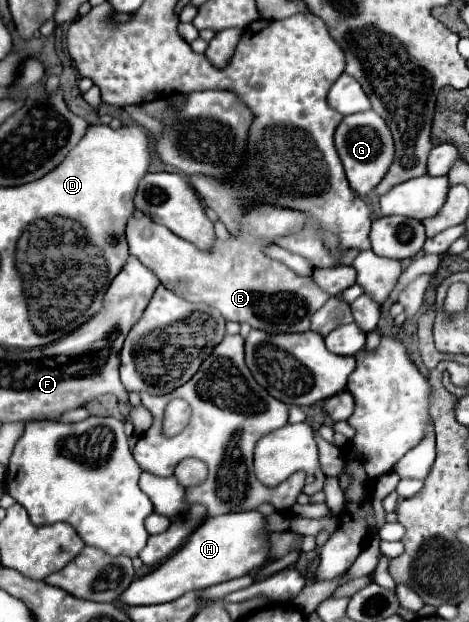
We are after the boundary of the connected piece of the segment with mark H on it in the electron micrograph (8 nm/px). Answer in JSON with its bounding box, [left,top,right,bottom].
[118,511,268,605]

